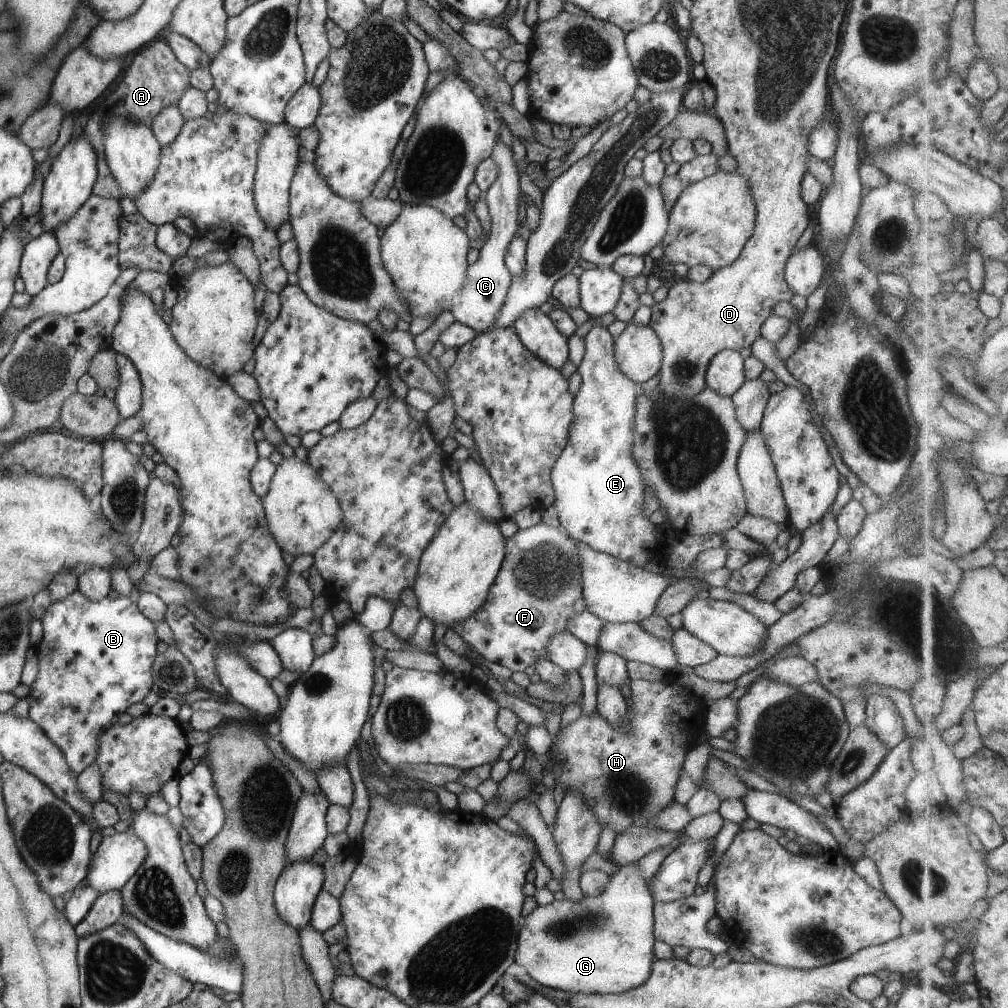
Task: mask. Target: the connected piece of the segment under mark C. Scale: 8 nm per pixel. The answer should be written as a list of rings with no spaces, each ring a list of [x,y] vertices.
[[[497,138],[491,149],[490,157],[498,166],[497,178],[483,193],[490,216],[490,232],[478,250],[477,261],[466,268],[465,280],[459,291],[456,304],[449,310],[457,322],[467,325],[477,333],[492,326],[494,318],[505,300],[512,275],[507,270],[503,257],[510,236],[517,232],[517,220],[519,220],[517,218],[519,216],[519,210],[517,210],[517,197],[520,192],[519,177],[514,165],[512,150],[507,148],[505,144],[501,144]]]

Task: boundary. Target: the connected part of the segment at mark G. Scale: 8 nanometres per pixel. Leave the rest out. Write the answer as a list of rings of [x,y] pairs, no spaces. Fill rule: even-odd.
[[[637,862],[616,867],[606,889],[599,896],[583,896],[579,902],[566,898],[560,901],[553,899],[549,904],[537,905],[521,918],[514,962],[523,966],[535,982],[565,993],[610,995],[636,987],[649,976],[651,963],[655,959],[652,951],[655,942],[652,929],[654,900],[648,884],[639,873]]]

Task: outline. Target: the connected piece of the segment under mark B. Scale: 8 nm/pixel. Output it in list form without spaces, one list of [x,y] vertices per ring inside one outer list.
[[[79,591],[71,593],[65,600],[53,603],[47,606],[45,613],[40,619],[42,625],[42,639],[35,646],[37,655],[38,671],[35,681],[29,686],[30,691],[25,697],[28,702],[28,718],[31,719],[45,733],[45,736],[51,740],[62,752],[68,764],[69,770],[76,776],[83,768],[92,762],[94,756],[98,753],[97,736],[106,728],[117,722],[117,719],[127,707],[133,703],[139,703],[140,700],[150,691],[152,685],[151,665],[154,656],[157,654],[155,646],[159,641],[155,634],[154,624],[139,612],[137,605],[131,601],[130,597],[116,597],[109,600],[103,597],[98,601],[87,600]]]

